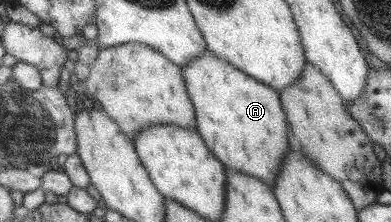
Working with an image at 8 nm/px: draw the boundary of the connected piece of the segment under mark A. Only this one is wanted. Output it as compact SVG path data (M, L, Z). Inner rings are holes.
M207 50L179 68L194 107L195 128L205 146L226 168L256 177L271 187L277 167L289 150L279 92Z

